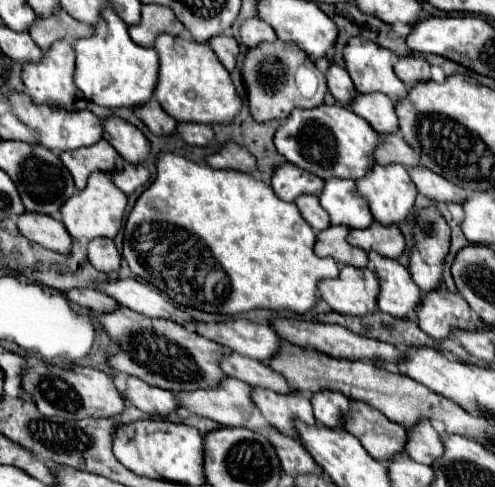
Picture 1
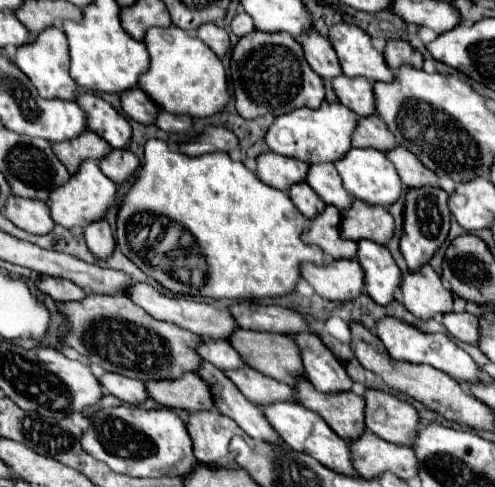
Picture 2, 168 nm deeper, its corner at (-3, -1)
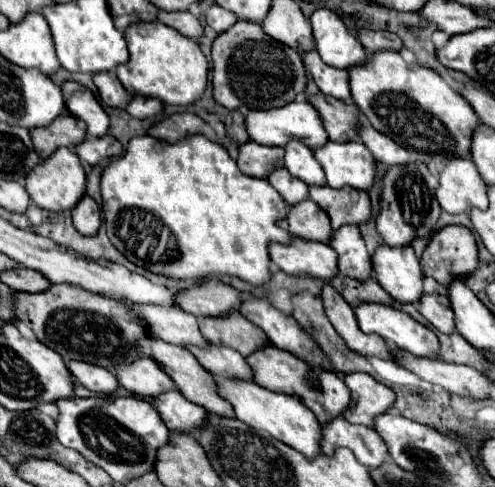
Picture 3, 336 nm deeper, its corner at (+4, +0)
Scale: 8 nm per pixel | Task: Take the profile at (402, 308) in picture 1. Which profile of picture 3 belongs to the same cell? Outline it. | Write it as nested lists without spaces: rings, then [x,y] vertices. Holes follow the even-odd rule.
[[[340,226],[332,232],[328,242],[332,250],[338,254],[338,272],[356,280],[366,280],[372,274],[370,254],[360,236],[358,226]]]

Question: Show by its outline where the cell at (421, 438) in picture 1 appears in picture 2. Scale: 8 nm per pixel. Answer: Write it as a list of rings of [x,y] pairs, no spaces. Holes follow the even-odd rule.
[[[367,389],[365,401],[365,425],[369,431],[389,443],[413,447],[419,431],[419,415],[409,403],[377,389]]]

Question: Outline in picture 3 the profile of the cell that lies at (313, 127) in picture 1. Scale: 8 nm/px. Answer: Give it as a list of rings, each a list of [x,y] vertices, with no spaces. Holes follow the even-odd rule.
[[[296,100],[282,108],[250,110],[244,116],[244,126],[252,140],[256,140],[258,144],[266,144],[266,146],[284,146],[284,142],[288,142],[288,138],[300,138],[308,148],[316,148],[316,146],[322,146],[322,142],[328,142],[328,136],[320,122],[320,116],[306,100],[300,100],[300,102]]]

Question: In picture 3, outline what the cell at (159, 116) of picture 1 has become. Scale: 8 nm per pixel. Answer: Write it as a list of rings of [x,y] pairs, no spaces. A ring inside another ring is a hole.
[[[114,70],[104,72],[104,74],[92,74],[92,80],[94,80],[94,84],[98,88],[98,94],[100,94],[100,98],[106,106],[124,108],[128,104],[130,92],[120,84]]]

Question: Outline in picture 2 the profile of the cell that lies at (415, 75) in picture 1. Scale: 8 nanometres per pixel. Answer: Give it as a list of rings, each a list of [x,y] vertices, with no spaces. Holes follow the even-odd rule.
[[[389,41],[383,55],[393,73],[399,71],[399,67],[403,65],[411,65],[417,69],[423,67],[423,55],[417,49],[413,49],[407,41]]]

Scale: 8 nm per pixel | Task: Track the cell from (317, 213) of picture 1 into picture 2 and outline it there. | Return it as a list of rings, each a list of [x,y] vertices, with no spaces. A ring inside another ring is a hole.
[[[297,183],[295,187],[291,187],[289,197],[307,219],[315,219],[325,209],[325,203],[315,195],[315,191],[311,191],[307,183]]]

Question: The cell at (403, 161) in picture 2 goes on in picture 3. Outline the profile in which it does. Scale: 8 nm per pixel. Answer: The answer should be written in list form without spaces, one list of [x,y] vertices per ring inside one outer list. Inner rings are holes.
[[[364,118],[358,124],[358,136],[366,144],[366,148],[372,152],[372,156],[382,162],[384,166],[394,166],[394,164],[406,164],[408,162],[408,152],[398,146],[392,138],[380,134],[378,130],[372,128],[372,124]]]

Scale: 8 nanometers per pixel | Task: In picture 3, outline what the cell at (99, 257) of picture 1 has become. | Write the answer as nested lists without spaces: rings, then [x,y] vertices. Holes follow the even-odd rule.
[[[84,194],[82,200],[84,202],[76,204],[76,208],[72,208],[72,220],[74,220],[74,226],[82,230],[84,236],[92,236],[100,228],[100,208],[94,202],[94,198],[88,194]]]

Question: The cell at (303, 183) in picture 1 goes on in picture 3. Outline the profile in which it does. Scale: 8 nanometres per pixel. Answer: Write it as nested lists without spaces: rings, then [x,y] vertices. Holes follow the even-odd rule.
[[[244,142],[238,148],[238,168],[254,178],[266,178],[284,158],[284,148],[262,146],[258,142]]]

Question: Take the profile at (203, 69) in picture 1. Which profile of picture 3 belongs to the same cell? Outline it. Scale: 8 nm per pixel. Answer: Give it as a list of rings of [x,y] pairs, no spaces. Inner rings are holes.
[[[154,20],[134,22],[124,32],[130,60],[116,66],[116,76],[130,94],[158,98],[160,102],[186,106],[204,94],[208,82],[208,60],[198,42],[182,36],[178,30]]]

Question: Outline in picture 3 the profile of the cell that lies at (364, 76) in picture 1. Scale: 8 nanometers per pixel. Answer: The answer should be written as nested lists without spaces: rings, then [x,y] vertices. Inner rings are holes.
[[[318,8],[310,18],[314,46],[320,58],[334,68],[350,68],[366,60],[366,52],[348,32],[340,16],[328,8]]]

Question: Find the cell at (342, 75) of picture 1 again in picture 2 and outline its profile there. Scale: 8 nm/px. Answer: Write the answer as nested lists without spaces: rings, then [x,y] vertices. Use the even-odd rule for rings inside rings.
[[[311,31],[311,33],[303,33],[303,37],[299,37],[299,41],[303,45],[307,63],[321,79],[331,81],[331,79],[343,75],[337,53],[323,35],[319,35],[317,31]]]

